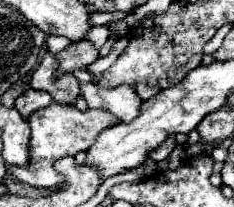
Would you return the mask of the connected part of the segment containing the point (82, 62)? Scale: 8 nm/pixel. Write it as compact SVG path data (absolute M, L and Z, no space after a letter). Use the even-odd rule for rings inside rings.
M80 40L80 42L74 42L70 44L64 52L56 54L58 62L60 62L60 68L56 72L56 76L64 74L64 72L74 72L78 68L86 68L90 66L92 62L96 62L100 56L98 56L98 50L94 48L92 42L88 40Z

